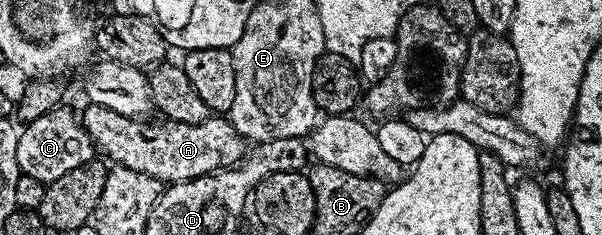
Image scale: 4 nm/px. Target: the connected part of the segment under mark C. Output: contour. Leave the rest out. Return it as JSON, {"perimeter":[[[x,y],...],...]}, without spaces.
{"perimeter":[[[64,105],[53,108],[33,123],[27,124],[18,137],[18,165],[20,174],[29,175],[44,184],[58,181],[62,173],[78,169],[78,165],[89,163],[94,158],[94,144],[84,129],[83,122]]]}

